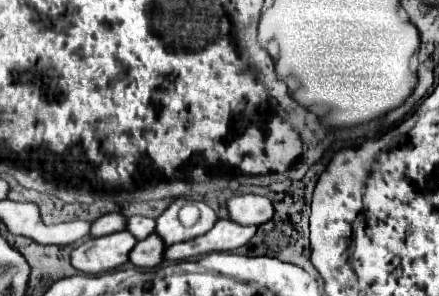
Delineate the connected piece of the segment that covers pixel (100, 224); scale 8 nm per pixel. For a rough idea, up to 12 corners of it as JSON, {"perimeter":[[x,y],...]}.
{"perimeter":[[120,212],[92,222],[90,236],[106,236],[124,228]]}

